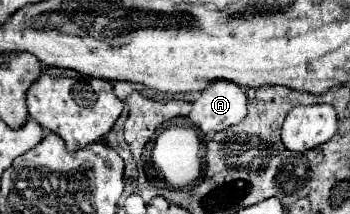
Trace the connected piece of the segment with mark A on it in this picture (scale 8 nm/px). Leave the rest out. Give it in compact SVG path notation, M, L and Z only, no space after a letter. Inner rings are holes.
M217 80L191 102L193 108L189 120L201 134L219 132L239 124L247 116L247 102L249 100L243 86L229 80Z

